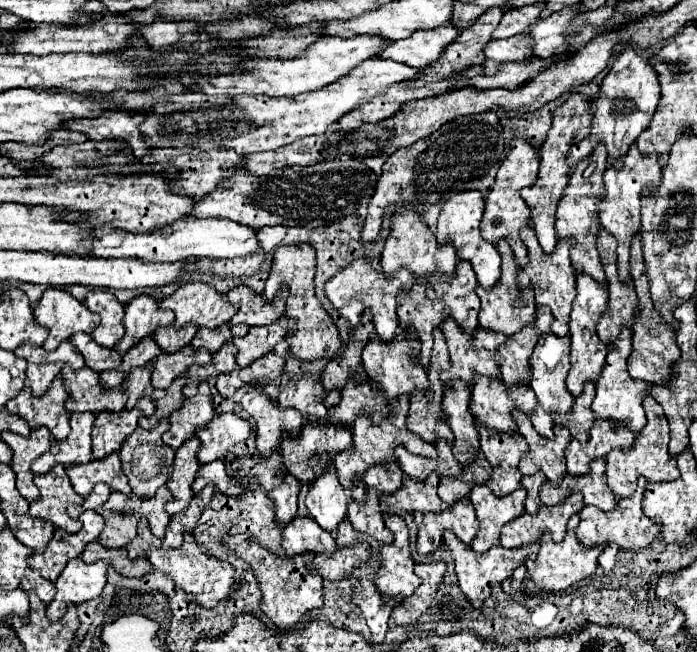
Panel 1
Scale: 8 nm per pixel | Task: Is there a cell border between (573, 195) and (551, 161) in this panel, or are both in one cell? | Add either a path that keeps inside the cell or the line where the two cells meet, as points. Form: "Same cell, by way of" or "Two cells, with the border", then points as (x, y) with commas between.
Two cells, with the border (558, 239), (555, 229), (557, 207), (559, 206), (560, 198), (563, 198), (564, 188), (568, 185), (572, 170)

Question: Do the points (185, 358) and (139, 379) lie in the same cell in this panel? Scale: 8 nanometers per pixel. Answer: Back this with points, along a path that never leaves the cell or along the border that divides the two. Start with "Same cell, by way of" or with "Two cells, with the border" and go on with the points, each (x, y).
Two cells, with the border (152, 364), (152, 386), (155, 386), (157, 389), (164, 389), (165, 391)

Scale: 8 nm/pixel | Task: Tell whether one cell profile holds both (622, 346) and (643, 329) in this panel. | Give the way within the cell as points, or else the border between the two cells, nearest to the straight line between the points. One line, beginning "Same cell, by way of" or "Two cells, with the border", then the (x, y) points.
Two cells, with the border (631, 328), (633, 332), (633, 348), (632, 353), (628, 358), (628, 372), (630, 373), (630, 376), (632, 378), (648, 382), (648, 384), (651, 385)

